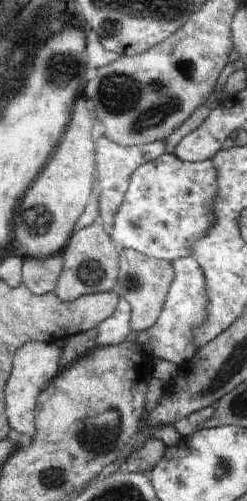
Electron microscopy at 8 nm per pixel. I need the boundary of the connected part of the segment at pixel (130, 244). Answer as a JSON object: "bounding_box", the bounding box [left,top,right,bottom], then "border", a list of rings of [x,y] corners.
{"bounding_box":[108,154,217,262],"border":[[[173,154],[137,166],[122,197],[108,235],[121,249],[132,249],[147,257],[171,262],[189,257],[189,245],[211,227],[211,199],[217,191],[211,160],[184,162]]]}

